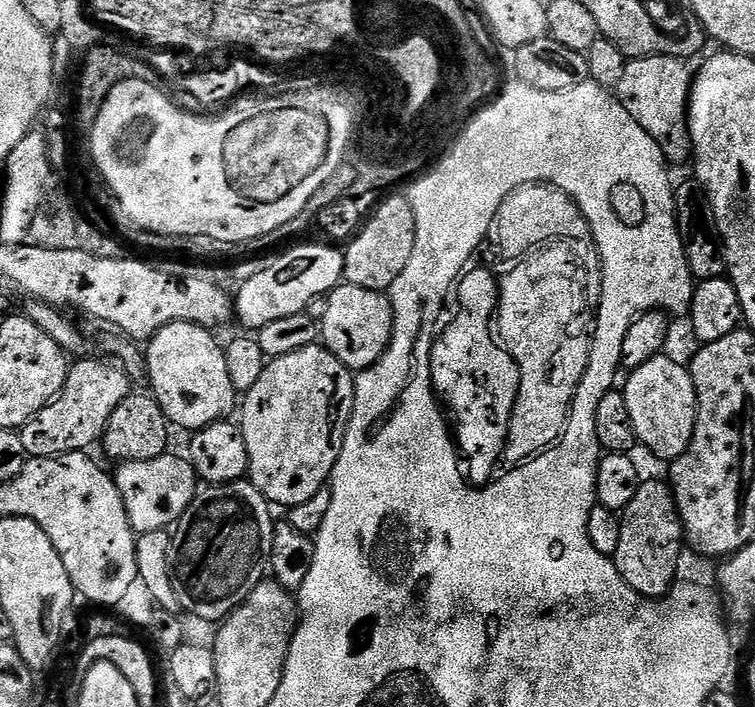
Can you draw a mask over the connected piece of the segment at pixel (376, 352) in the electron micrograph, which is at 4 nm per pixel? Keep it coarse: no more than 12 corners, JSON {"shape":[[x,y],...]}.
{"shape":[[347,282],[318,321],[323,347],[353,373],[392,341],[383,292]]}

